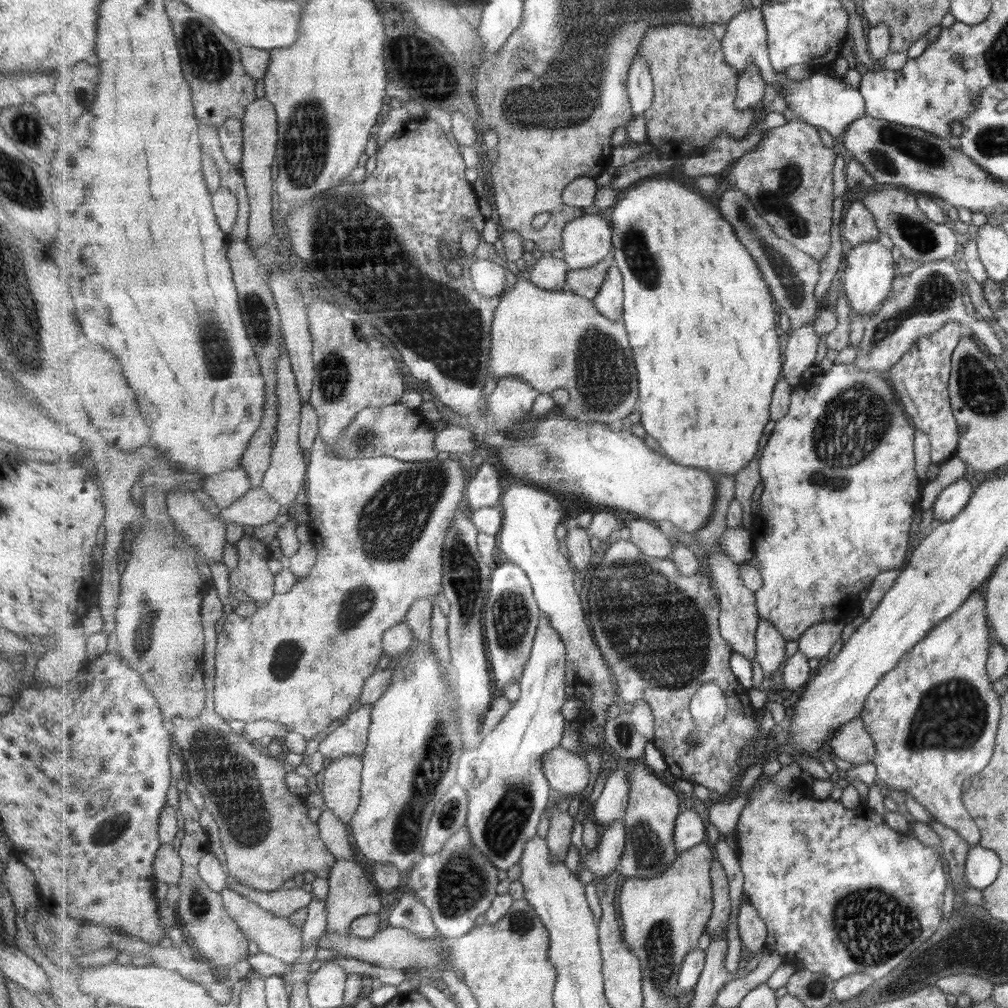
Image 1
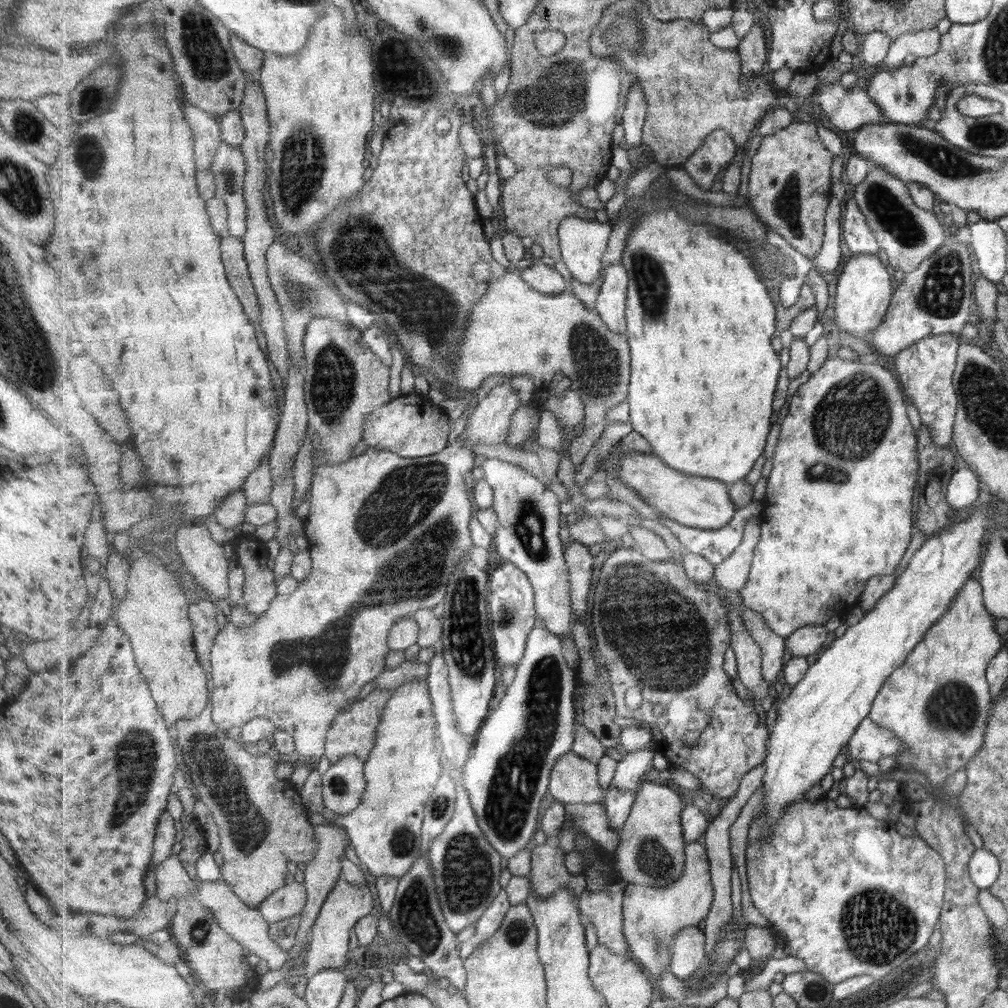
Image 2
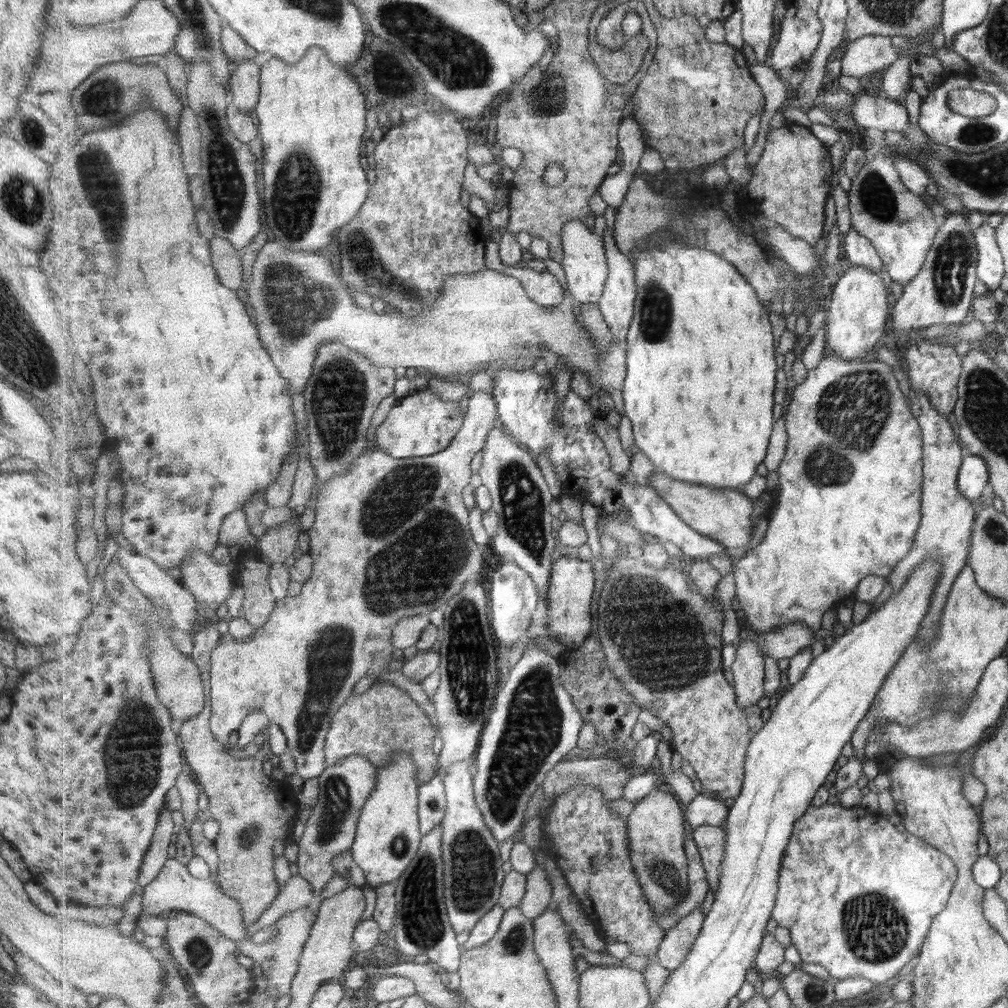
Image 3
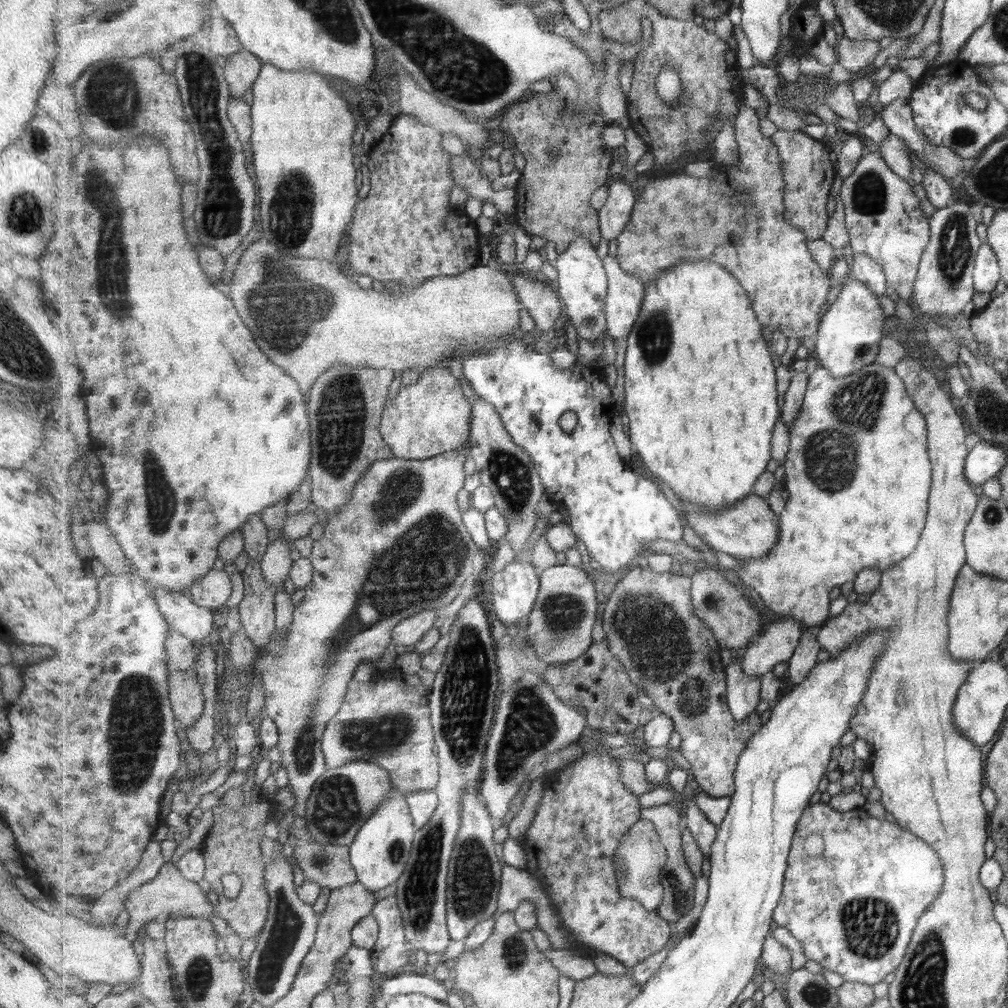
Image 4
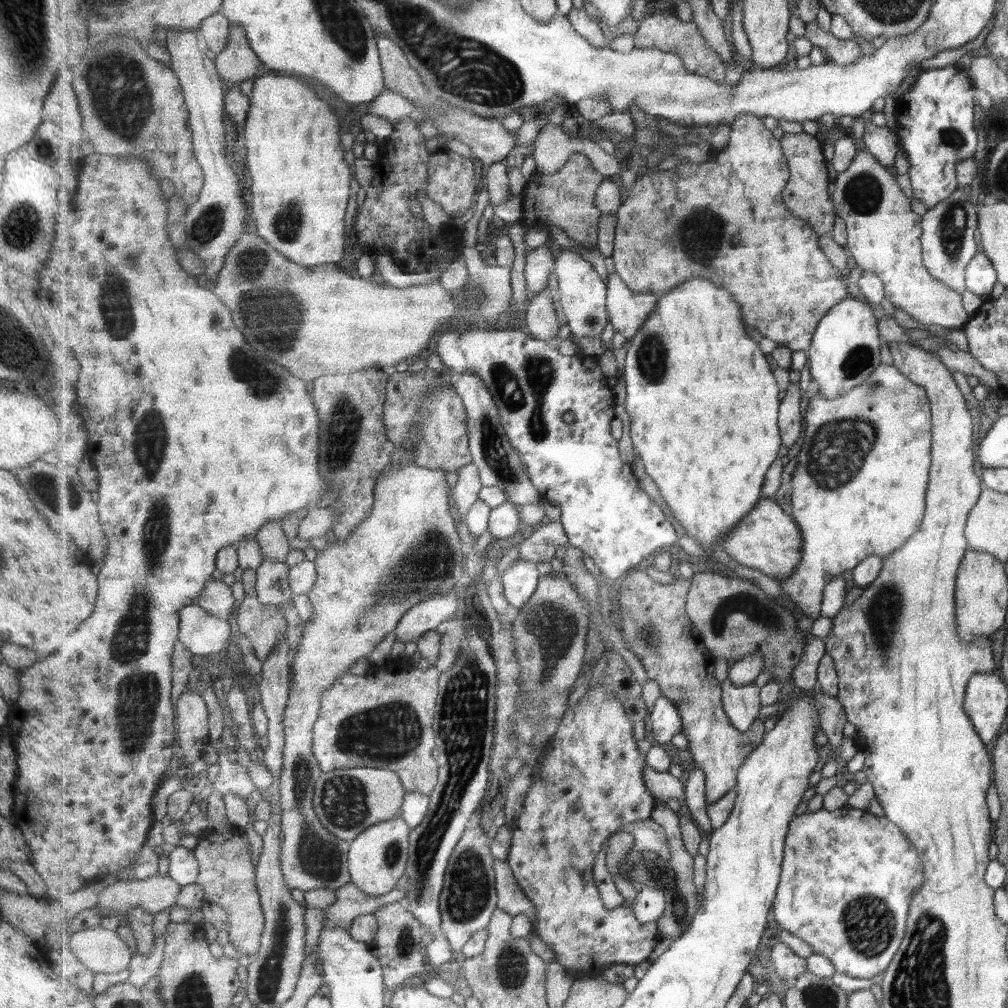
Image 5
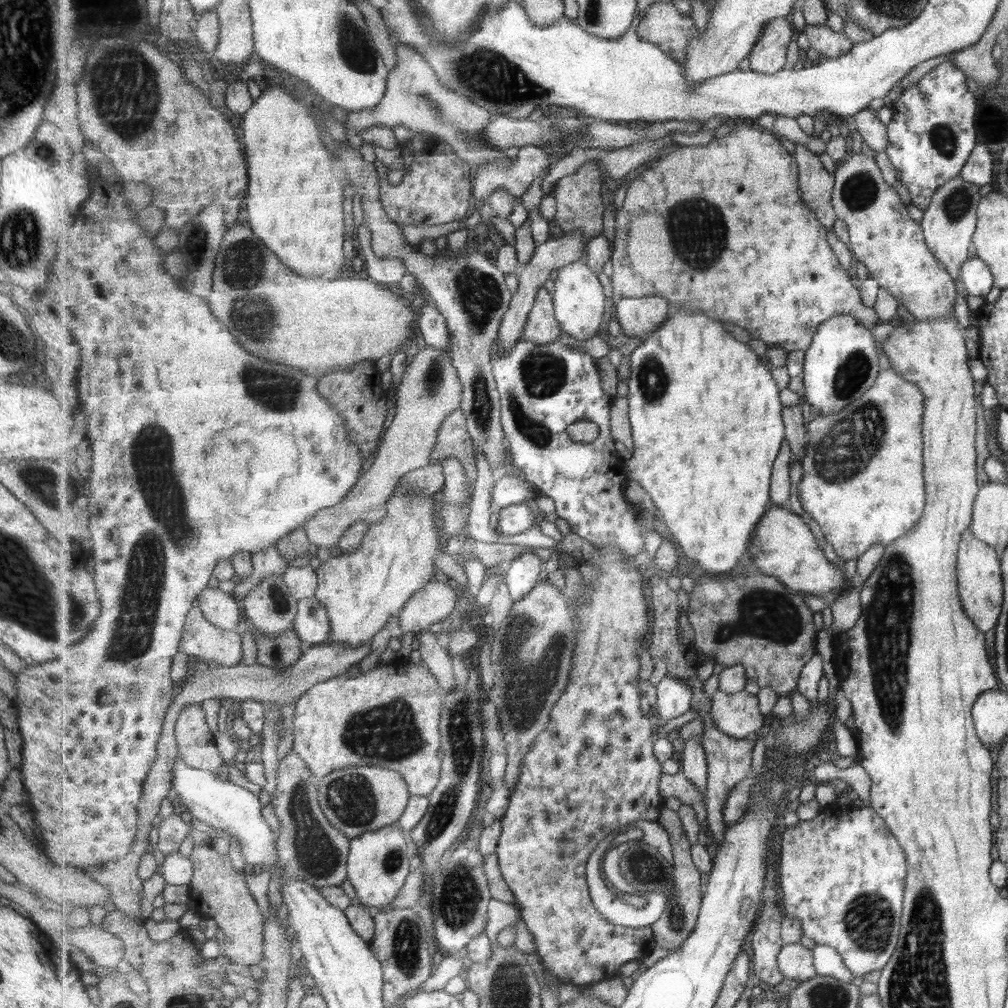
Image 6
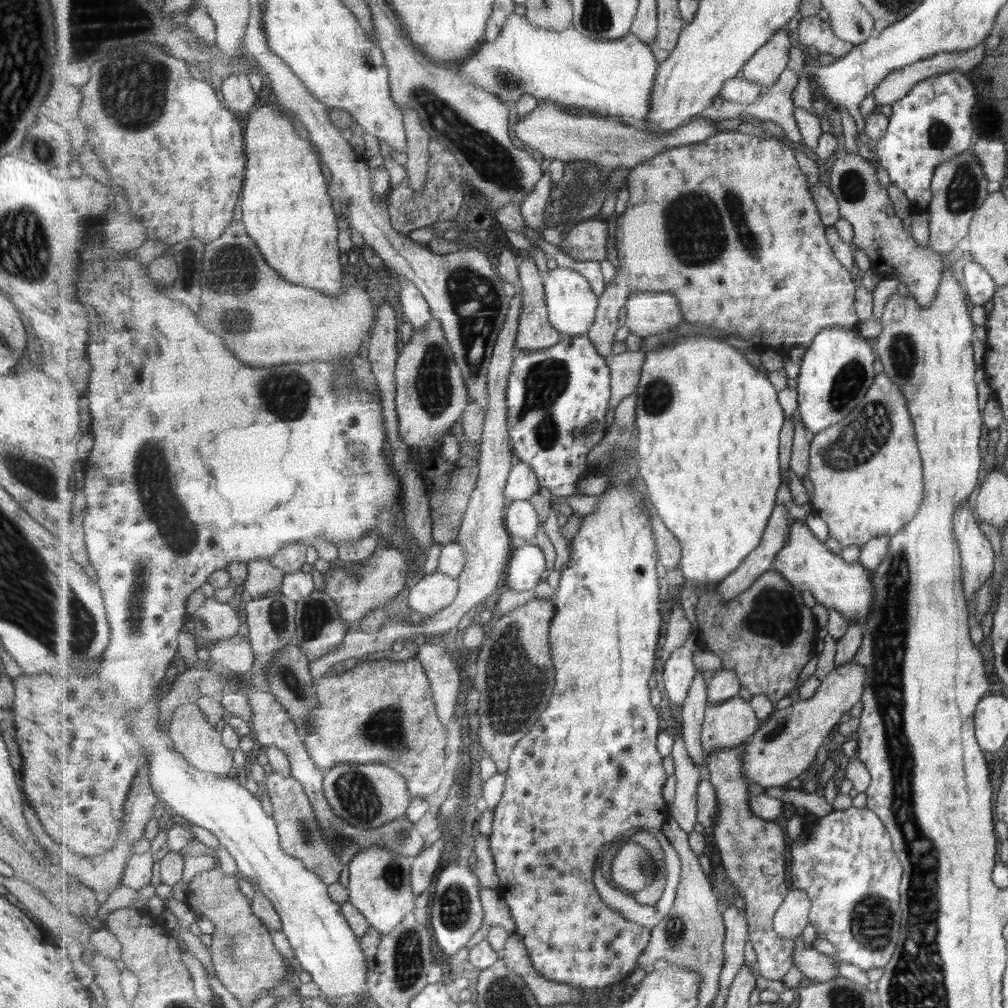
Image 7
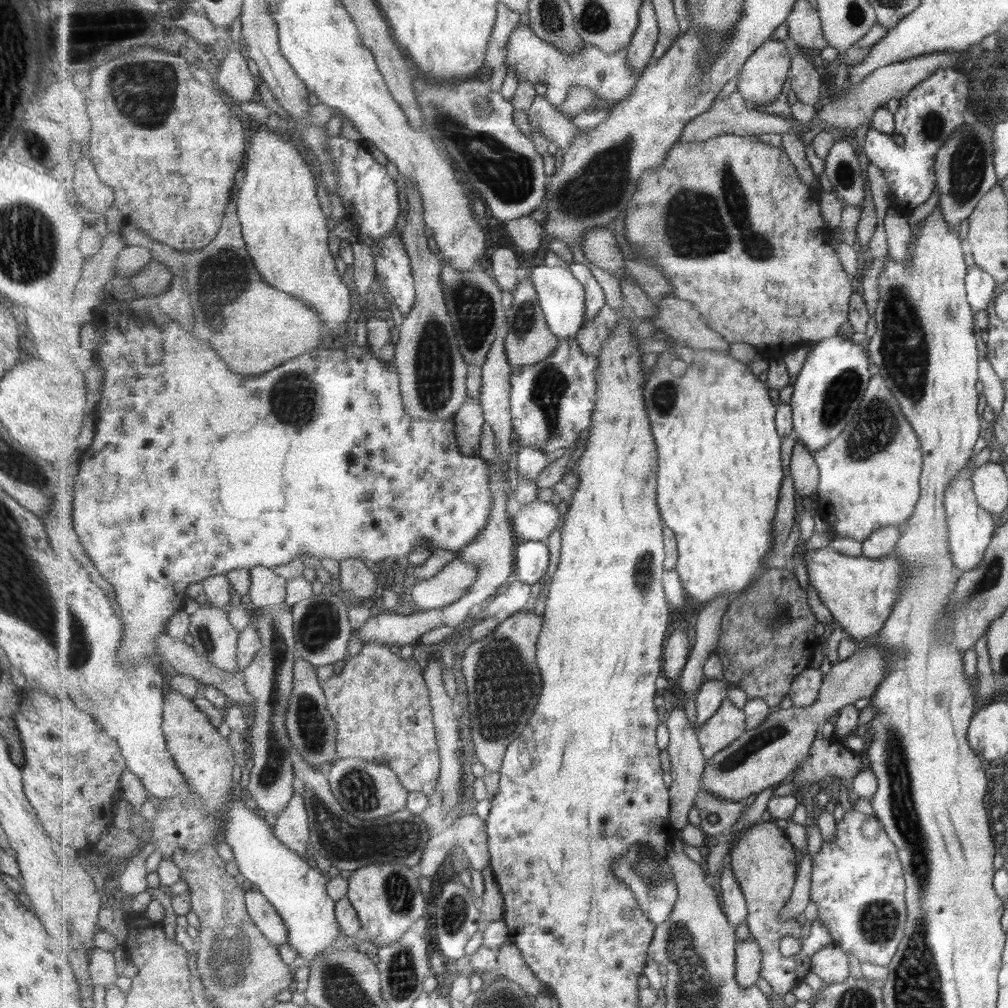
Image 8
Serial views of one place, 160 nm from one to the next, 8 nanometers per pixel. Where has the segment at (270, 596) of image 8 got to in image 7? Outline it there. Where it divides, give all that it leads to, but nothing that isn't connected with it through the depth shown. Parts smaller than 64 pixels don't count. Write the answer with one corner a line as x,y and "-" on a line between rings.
259,559
248,562
248,579
244,582
244,590
251,597
262,597
273,591
281,591
285,572
277,568
270,559

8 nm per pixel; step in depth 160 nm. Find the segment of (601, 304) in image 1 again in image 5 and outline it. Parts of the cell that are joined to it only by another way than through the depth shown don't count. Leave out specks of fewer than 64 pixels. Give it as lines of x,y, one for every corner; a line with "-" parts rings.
616,272
608,275
608,313
610,323
628,341
639,332
651,317
659,295
640,293
629,288

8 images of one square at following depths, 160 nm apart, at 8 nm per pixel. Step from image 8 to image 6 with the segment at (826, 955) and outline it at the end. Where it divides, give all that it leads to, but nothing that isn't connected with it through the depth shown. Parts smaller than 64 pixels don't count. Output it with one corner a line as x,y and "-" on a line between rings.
799,942
785,945
779,953
778,962
784,976
798,982
819,975
814,965
814,952

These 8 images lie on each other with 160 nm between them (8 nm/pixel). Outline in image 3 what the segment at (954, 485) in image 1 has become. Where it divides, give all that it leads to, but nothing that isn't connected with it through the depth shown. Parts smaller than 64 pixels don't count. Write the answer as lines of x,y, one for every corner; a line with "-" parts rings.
975,455
963,458
956,476
958,493
969,501
975,500
981,496
987,483
988,472
985,460

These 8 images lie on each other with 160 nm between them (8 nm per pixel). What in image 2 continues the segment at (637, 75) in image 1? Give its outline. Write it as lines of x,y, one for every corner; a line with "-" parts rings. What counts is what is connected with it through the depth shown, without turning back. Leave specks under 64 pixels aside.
637,80
630,88
622,122
625,142
630,148
641,148
644,144
643,136
647,111
648,102
646,101
644,87
640,81

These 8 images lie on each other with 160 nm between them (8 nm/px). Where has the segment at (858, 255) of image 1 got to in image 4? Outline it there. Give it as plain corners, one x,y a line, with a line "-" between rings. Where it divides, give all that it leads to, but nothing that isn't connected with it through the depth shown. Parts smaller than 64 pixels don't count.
846,279
836,301
830,305
820,322
818,340
815,344
817,358
828,368
836,379
848,377
856,370
873,363
881,340
883,316
879,312
875,295
864,283

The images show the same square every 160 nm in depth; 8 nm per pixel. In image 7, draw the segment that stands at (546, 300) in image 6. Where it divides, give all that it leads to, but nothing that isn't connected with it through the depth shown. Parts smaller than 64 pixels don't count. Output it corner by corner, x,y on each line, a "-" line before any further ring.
526,256
520,260
520,286
524,292
524,301
520,316
515,357
519,353
530,353
536,350
548,349
555,346
564,337
550,321
543,277
542,270
537,267
535,260
531,256

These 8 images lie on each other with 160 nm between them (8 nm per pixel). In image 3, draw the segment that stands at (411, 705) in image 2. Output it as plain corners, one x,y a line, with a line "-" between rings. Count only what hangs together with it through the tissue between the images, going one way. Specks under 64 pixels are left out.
399,754
389,766
379,768
377,786
373,789
371,797
368,798
362,810
356,828
356,840
350,850
357,864
365,871
369,885
373,888
387,883
394,884
417,856
424,837
420,829
420,785
417,766
415,766
413,758
409,758
407,754

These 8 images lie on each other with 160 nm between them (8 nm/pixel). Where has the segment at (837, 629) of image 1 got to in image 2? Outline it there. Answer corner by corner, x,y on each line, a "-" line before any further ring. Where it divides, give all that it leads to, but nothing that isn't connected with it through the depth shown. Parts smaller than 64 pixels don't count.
808,625
797,630
789,639
785,639
785,646
792,657
807,657
821,654
825,650
827,638
829,630
825,626

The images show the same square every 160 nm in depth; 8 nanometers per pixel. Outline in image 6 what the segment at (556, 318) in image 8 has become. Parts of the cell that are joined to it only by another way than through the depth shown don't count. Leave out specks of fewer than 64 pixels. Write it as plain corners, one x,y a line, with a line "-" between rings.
584,260
572,262
558,270
553,296
557,320
564,332
574,339
589,340
589,338
597,336
597,332
604,328
607,295
606,292
603,292
603,286
601,286
597,274
593,274

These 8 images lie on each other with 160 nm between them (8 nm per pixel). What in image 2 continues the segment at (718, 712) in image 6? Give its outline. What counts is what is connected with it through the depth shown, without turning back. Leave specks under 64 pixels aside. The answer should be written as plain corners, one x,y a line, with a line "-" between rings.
737,606
729,607
729,620
732,628
731,648
736,653
741,683
759,700
772,695
771,684
765,681
763,673
764,652
761,646
741,622
741,610

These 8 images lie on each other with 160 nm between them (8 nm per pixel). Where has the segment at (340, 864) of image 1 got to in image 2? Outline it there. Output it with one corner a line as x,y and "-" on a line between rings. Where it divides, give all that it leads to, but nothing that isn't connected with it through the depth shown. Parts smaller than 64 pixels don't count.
344,876
337,881
333,887
332,893
329,894
325,905
322,906
320,915
314,926
313,938
309,943
309,956
306,960
306,969
304,976
309,980
315,974
327,969
343,969
350,963
353,955
351,951
351,938
356,924
373,912
375,900
373,900
373,892
369,890
367,885
352,885

